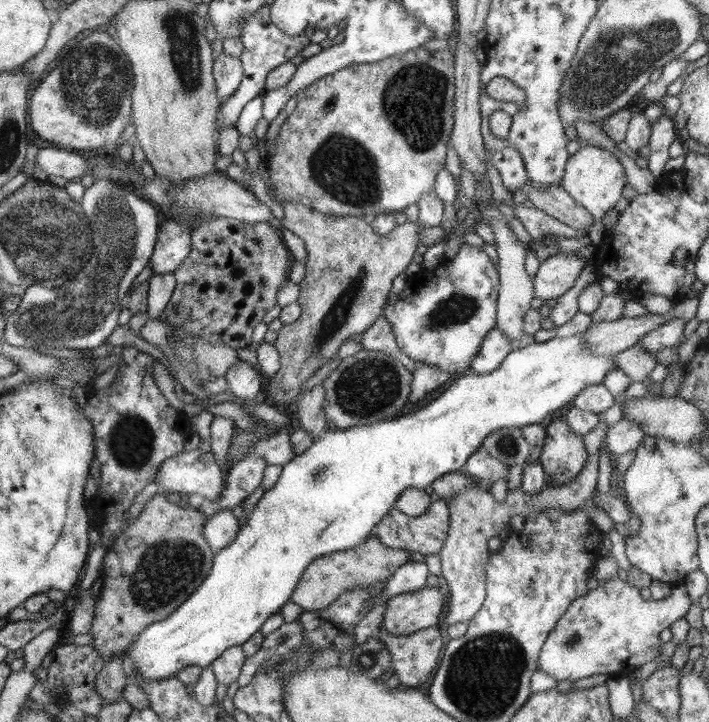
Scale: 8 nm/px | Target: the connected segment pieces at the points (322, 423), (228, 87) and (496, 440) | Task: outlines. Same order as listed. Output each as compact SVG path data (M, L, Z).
M324 382L316 384L316 386L306 391L298 402L300 426L316 438L321 437L330 428L324 414L325 404L326 389L324 389Z
M220 52L214 58L213 77L217 88L218 100L224 102L235 90L238 90L243 77L241 60Z
M501 427L488 435L481 444L484 450L499 462L510 467L524 465L532 446L523 437L521 428Z

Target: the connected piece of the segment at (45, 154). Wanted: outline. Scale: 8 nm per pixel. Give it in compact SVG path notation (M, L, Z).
M62 148L39 149L37 161L48 176L62 176L69 182L91 172L92 167L88 159Z

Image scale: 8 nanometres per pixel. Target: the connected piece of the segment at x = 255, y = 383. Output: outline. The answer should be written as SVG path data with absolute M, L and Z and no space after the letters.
M240 359L224 376L228 389L242 402L254 402L262 388L260 375L246 361Z

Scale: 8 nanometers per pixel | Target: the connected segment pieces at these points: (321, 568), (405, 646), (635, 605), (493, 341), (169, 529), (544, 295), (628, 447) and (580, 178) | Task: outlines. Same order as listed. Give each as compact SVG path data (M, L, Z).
M372 534L353 549L314 558L304 569L290 595L290 602L298 604L305 612L324 610L332 602L336 602L342 593L355 589L356 585L361 589L368 589L374 584L384 584L394 574L395 569L410 561L409 552L410 550L388 548Z
M436 626L398 636L379 628L377 639L390 651L390 670L403 688L426 682L442 650L442 636Z
M607 578L597 589L574 598L545 640L538 666L558 681L572 682L601 672L613 677L634 670L657 659L662 644L660 632L684 617L690 606L684 584L672 585L672 592L664 600L644 600L639 589L622 578Z
M497 327L486 334L479 352L470 364L470 372L474 374L490 374L498 369L498 366L512 351L512 344Z
M157 492L136 519L106 548L102 585L90 632L93 647L103 657L122 655L152 622L174 613L204 582L213 565L213 550L203 535L206 514L181 507Z
M561 249L556 255L548 257L537 270L533 278L534 294L541 302L550 300L551 298L558 298L562 296L567 290L574 286L584 264L587 261L580 257L579 252L566 252Z
M622 418L607 428L603 444L615 459L627 452L634 452L645 435L640 425L635 425L630 419Z
M585 144L576 153L569 155L560 185L592 214L594 222L588 228L588 236L593 247L599 246L603 241L606 230L602 217L622 198L622 190L626 183L627 176L622 163L609 150Z

